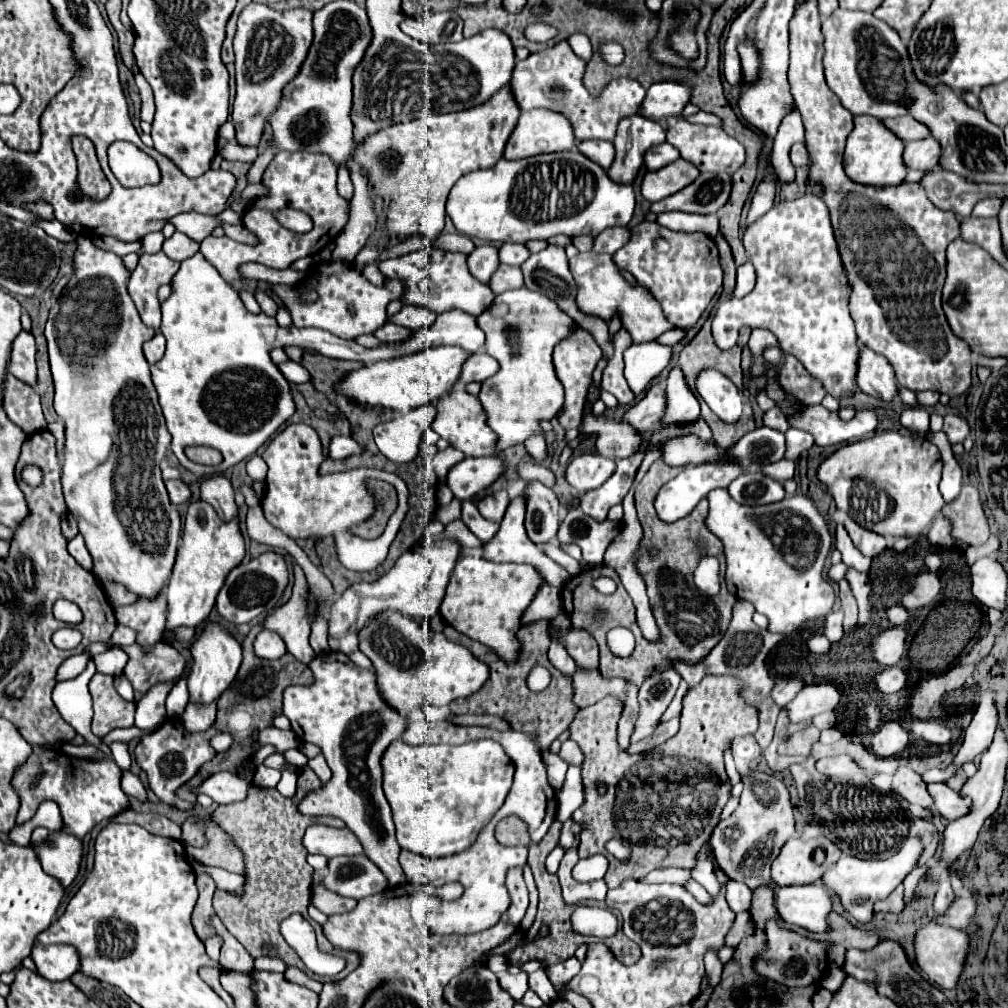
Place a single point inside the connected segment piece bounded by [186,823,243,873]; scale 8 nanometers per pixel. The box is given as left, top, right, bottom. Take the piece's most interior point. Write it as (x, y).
(220, 852)

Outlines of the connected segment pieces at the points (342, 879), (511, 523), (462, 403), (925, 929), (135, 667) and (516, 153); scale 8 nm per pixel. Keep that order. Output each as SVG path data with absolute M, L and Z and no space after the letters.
M365 855L333 857L329 859L323 885L337 895L361 899L381 893L387 887L387 879Z
M515 497L515 499L509 503L507 511L505 511L505 517L503 517L503 521L501 521L501 529L497 531L497 535L495 535L487 545L483 543L483 547L481 547L481 557L483 557L483 559L491 559L493 563L529 563L529 565L533 565L533 567L543 575L543 579L545 579L549 585L561 589L561 587L569 581L571 575L569 575L561 565L557 565L555 561L551 561L535 543L531 543L531 539L527 539L527 533L525 533L525 527L523 527L523 519L525 519L525 501L523 501L523 497Z
M453 389L451 393L439 397L437 405L437 415L431 423L433 431L447 439L451 447L461 449L467 457L483 457L493 453L493 445L497 441L495 433L485 425L485 411L475 395L469 395L465 389Z
M927 923L915 933L915 939L913 939L915 961L921 967L921 971L941 989L953 989L957 985L959 973L963 969L967 945L969 945L969 937L967 937L965 929L953 929L953 927L945 927L945 925L937 925L937 923Z
M159 641L151 651L141 651L139 645L115 645L121 647L127 655L127 679L131 681L133 689L139 693L147 693L151 685L155 683L171 683L175 681L187 663L183 653L177 647L167 647L167 643Z
M531 109L521 113L507 145L505 159L525 159L539 153L569 151L575 145L573 127L563 115L547 109Z

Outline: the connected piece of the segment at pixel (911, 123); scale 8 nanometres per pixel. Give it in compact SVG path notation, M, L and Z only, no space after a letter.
M909 115L897 117L897 119L885 119L883 123L885 123L885 127L889 127L889 131L893 131L895 135L899 135L899 139L905 139L905 141L929 137L929 129Z

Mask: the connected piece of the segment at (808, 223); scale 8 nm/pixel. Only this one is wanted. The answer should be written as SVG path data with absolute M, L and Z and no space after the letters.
M803 195L799 199L793 199L793 201L779 201L771 211L767 211L755 225L751 225L747 231L745 231L745 237L743 237L743 245L749 253L749 259L751 263L755 265L755 271L757 271L757 283L755 283L755 289L751 293L747 293L745 297L737 299L737 297L731 297L727 301L723 301L713 317L713 337L715 337L715 343L721 347L721 349L730 349L732 348L738 339L738 333L743 325L747 327L761 327L761 329L769 329L777 339L779 339L779 345L783 351L795 355L803 367L809 371L811 377L819 379L825 393L827 395L833 395L835 399L843 399L843 397L851 397L857 389L857 383L855 383L855 375L857 375L857 361L859 361L859 339L857 339L857 333L855 333L855 321L851 319L851 313L847 309L847 299L851 295L851 285L847 283L847 271L843 271L843 263L839 259L839 247L835 243L835 235L833 235L833 227L831 227L831 219L829 219L829 211L827 211L827 205L815 197L815 195Z

